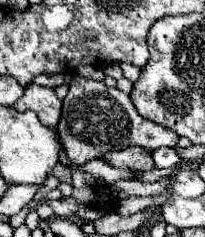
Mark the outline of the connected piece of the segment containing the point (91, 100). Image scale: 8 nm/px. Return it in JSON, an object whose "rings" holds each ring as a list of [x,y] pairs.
{"rings":[[[74,75],[68,87],[70,91],[62,101],[62,119],[58,123],[58,133],[74,165],[82,165],[92,159],[98,159],[102,153],[120,151],[124,147],[134,145],[144,147],[148,151],[178,145],[178,133],[140,117],[130,101],[130,95],[118,91],[116,87],[108,89],[102,81],[86,79],[80,75]]]}

